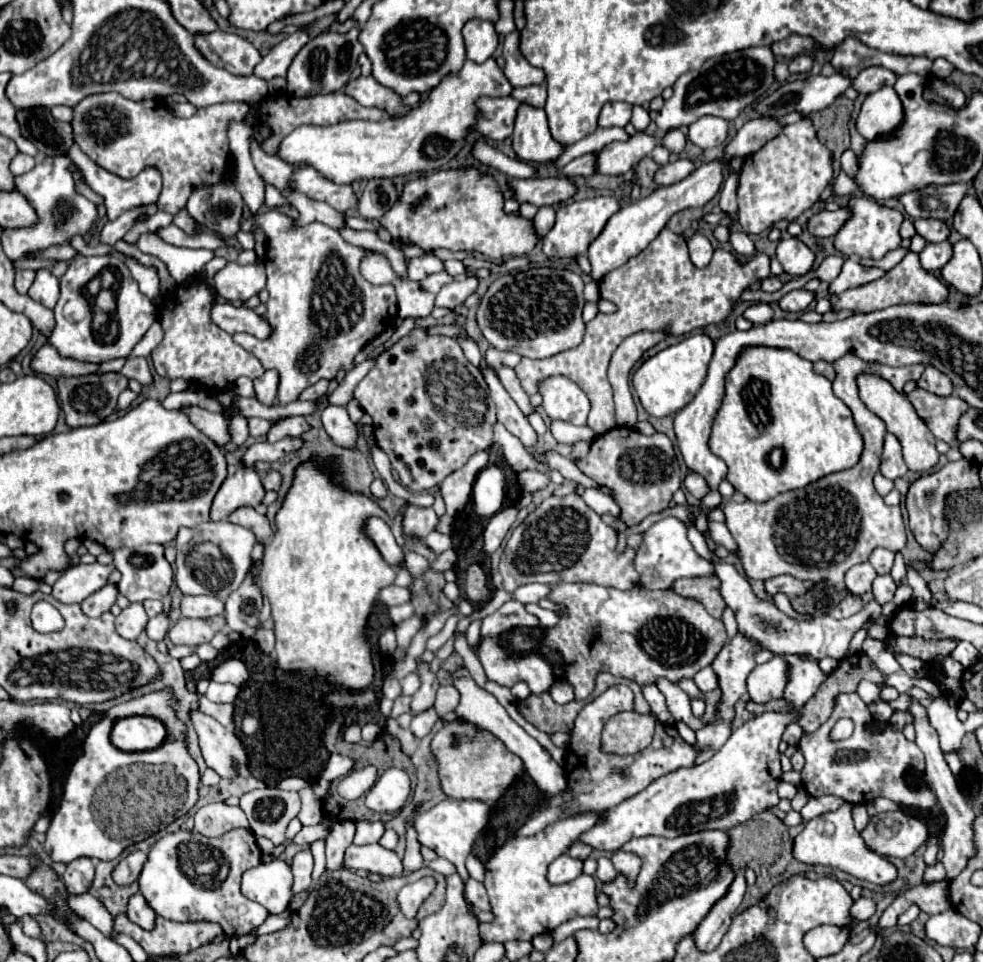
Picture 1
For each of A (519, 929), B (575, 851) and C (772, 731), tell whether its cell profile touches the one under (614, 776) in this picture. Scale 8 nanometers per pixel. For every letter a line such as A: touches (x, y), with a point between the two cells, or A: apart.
A: touches (580, 813)
B: apart
C: touches (646, 787)

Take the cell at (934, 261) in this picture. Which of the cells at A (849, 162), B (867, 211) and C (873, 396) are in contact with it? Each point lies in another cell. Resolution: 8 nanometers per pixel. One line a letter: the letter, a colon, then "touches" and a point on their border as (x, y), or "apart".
A: apart
B: apart
C: apart

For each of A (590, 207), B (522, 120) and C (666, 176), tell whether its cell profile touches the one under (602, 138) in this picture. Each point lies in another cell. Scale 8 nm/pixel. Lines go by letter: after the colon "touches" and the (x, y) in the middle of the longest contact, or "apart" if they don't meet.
A: apart
B: touches (557, 156)
C: apart

